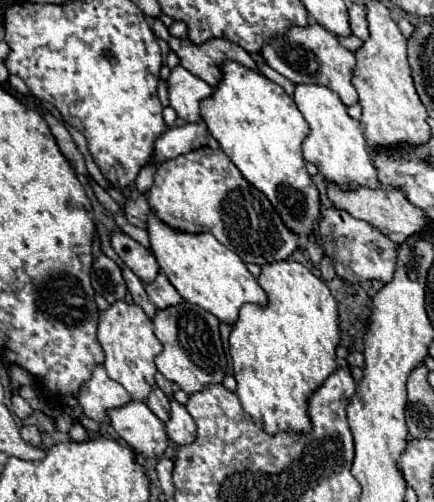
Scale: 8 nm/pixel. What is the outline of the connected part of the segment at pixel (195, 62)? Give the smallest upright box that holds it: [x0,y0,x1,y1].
[169,38,259,86]

